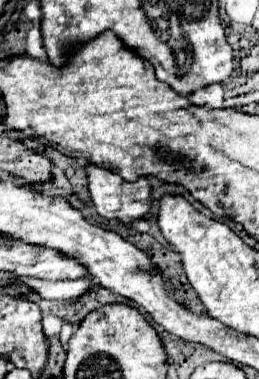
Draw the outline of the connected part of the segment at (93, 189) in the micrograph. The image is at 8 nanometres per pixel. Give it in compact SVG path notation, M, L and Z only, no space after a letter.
M87 164L85 172L87 172L87 190L91 194L91 202L95 204L99 216L103 216L107 220L117 218L121 222L131 222L131 220L143 218L149 212L149 208L151 208L151 196L149 196L151 186L145 178L139 178L135 182L127 182L119 174L113 174L107 168L99 168L95 164Z

